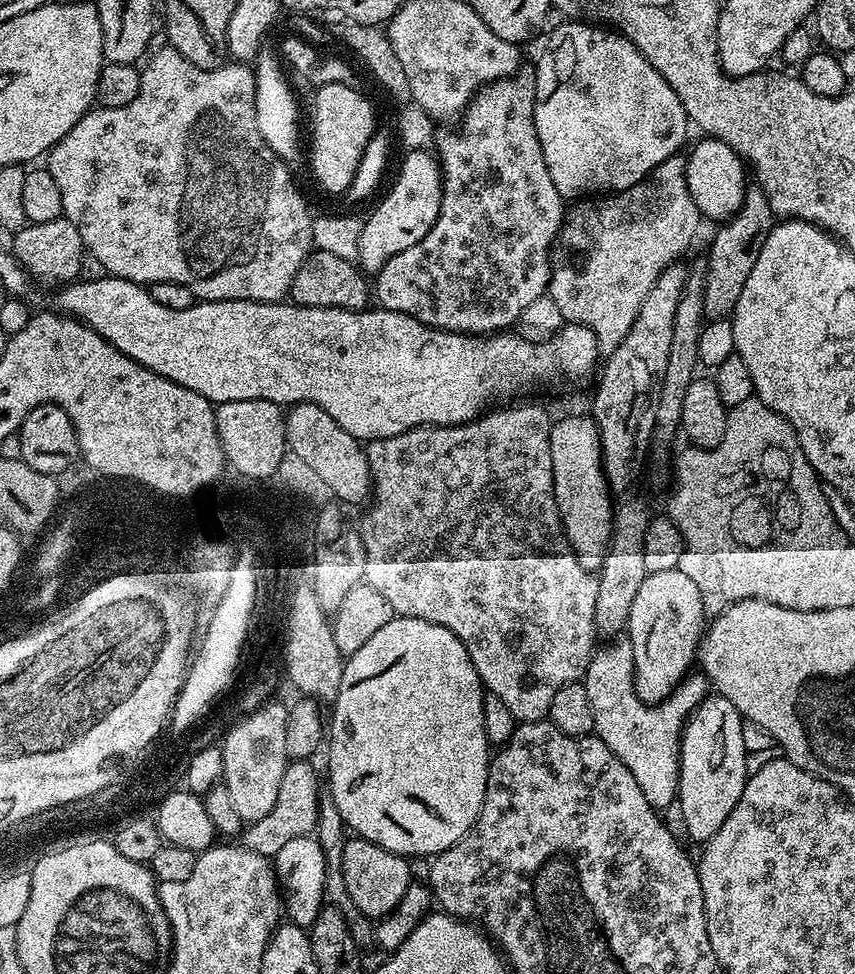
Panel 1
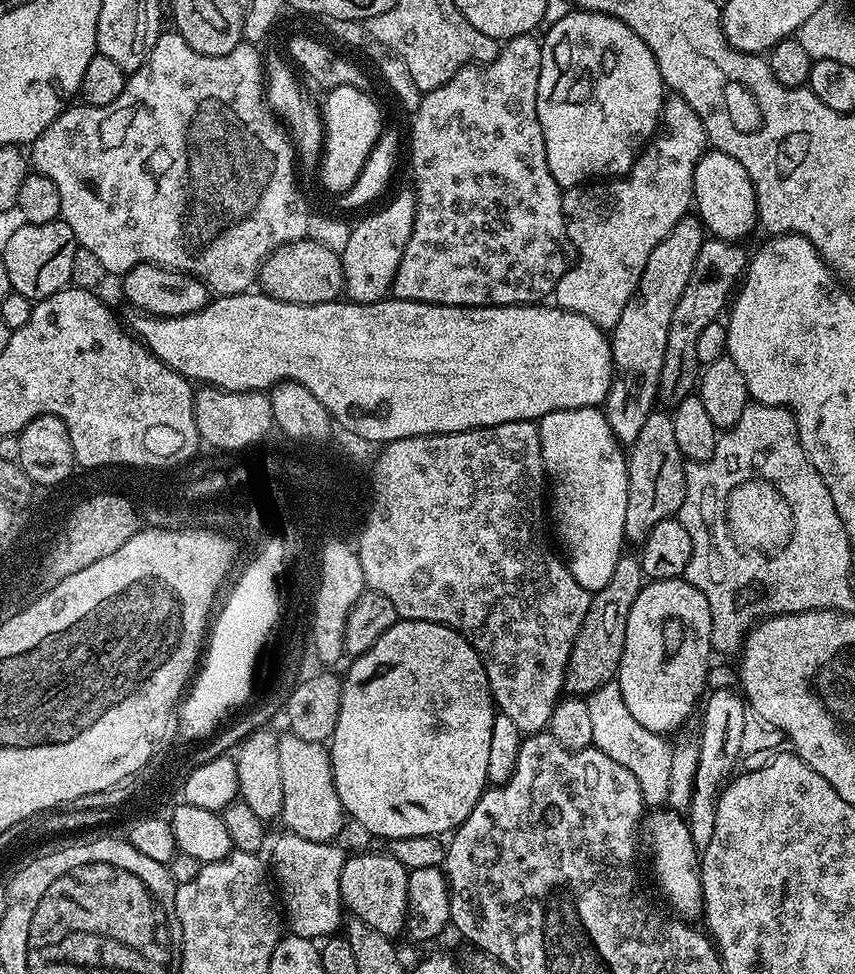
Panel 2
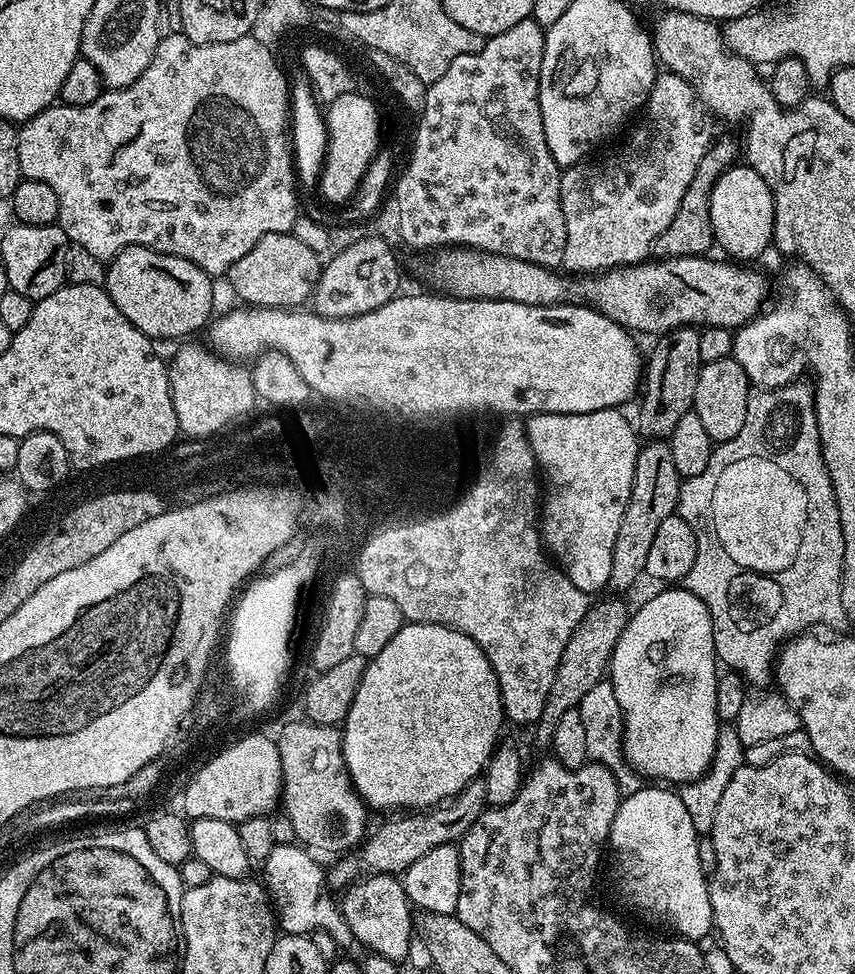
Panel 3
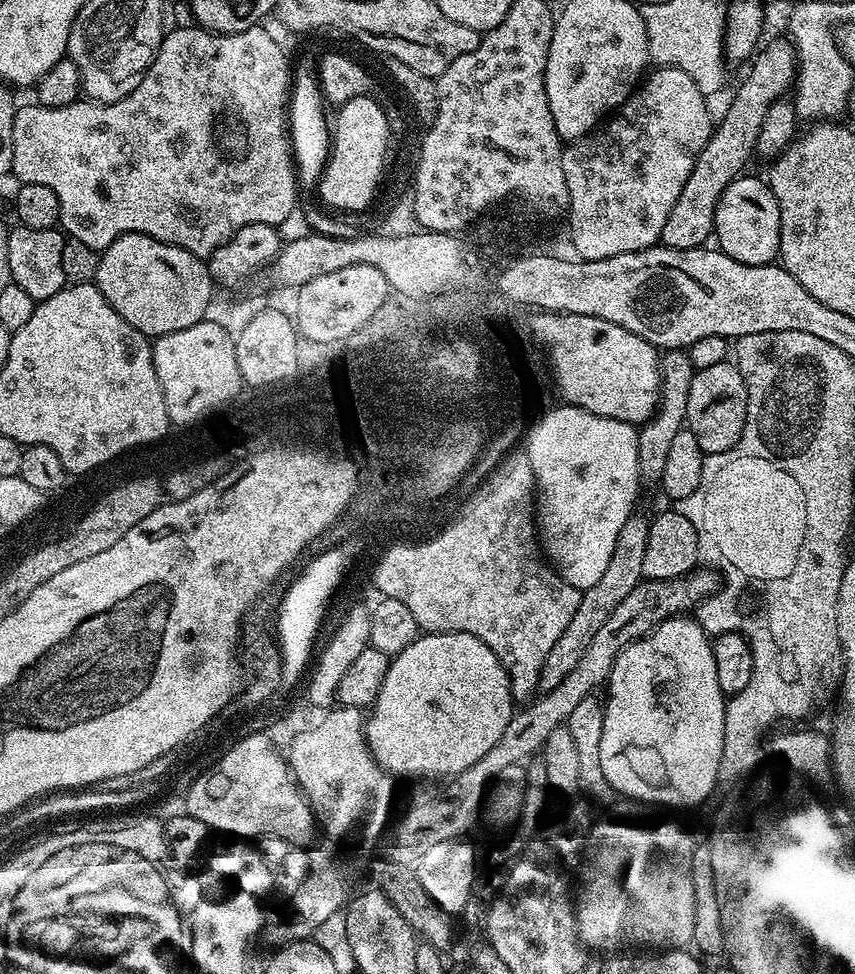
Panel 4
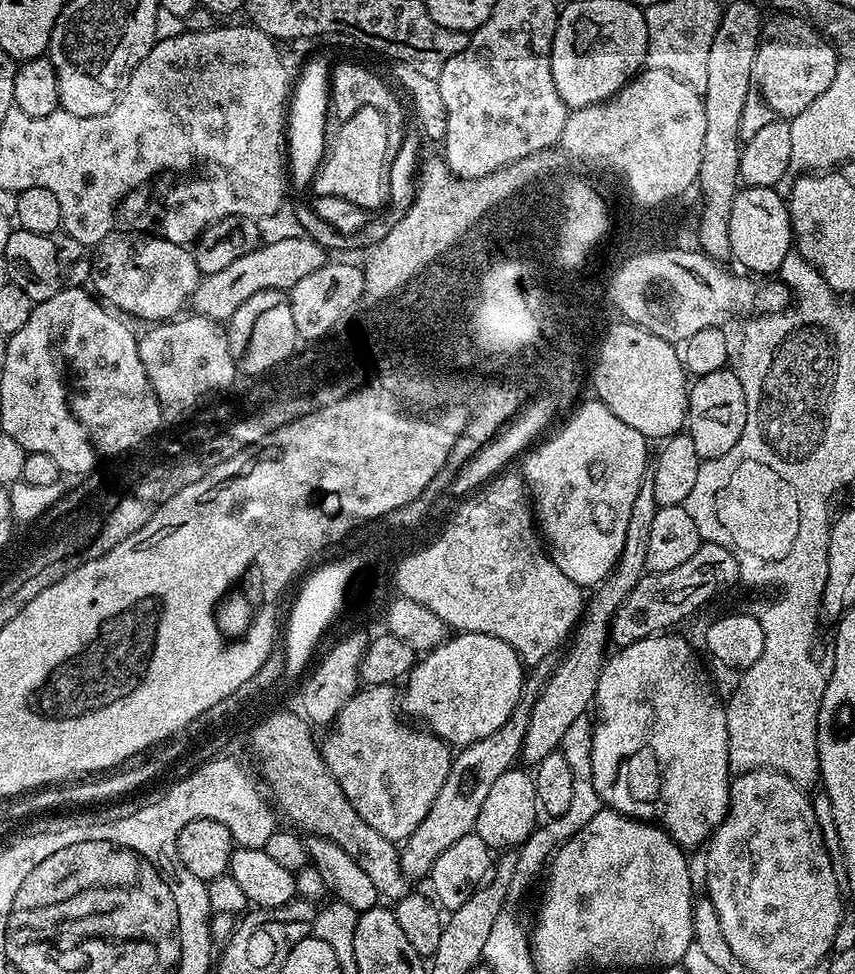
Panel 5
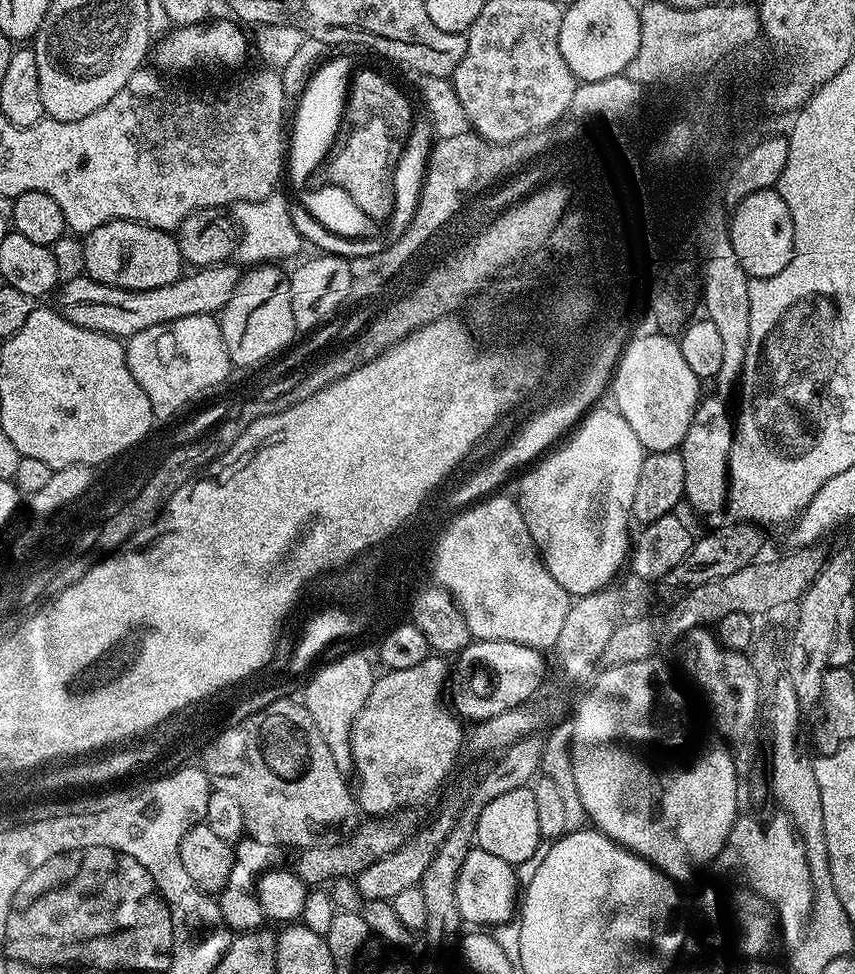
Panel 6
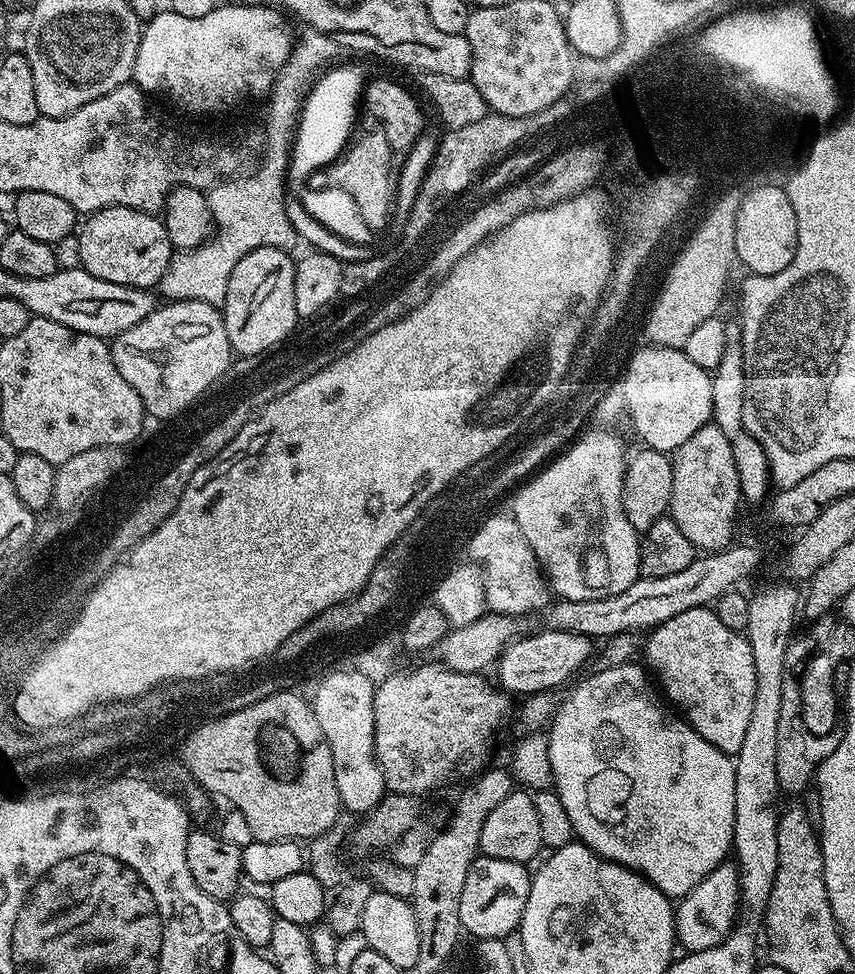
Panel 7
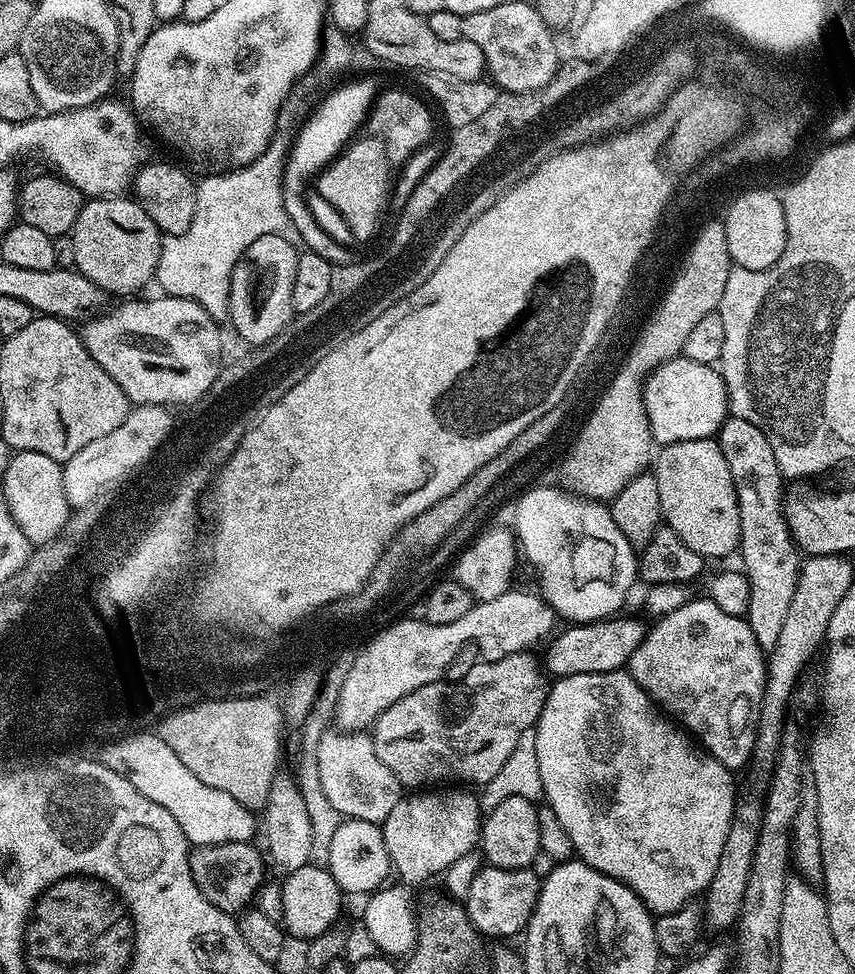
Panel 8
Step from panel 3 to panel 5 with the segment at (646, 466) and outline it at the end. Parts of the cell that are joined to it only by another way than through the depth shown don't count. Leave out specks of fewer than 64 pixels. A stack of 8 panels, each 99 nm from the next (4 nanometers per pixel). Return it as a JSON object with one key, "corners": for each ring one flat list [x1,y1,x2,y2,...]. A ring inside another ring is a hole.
{"corners":[[552,653,540,662,531,665,525,675,522,691,518,698,518,705,514,706,510,716,493,734,478,742,463,745,452,759,450,773,438,792,438,797,427,811,426,818,418,824,414,834,403,841,400,848,400,865,407,878,415,880,422,876,427,877,438,860,439,855,458,842,476,826,478,813,482,810,483,800,487,792,494,786,494,781,506,769,513,767,519,759,522,742,525,740,526,729,530,724,534,705,538,696,545,688,550,674,559,664,559,657]]}

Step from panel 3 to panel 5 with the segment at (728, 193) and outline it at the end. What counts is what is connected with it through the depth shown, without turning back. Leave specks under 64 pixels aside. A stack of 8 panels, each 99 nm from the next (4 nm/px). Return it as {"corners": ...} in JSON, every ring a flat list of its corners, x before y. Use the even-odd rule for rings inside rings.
{"corners":[[741,187,734,198,734,206,730,206,730,242,728,250,731,259,736,259,744,269,752,272,779,273,782,262,793,251,794,237,792,235,792,223,788,213,788,205,783,195,779,196,775,187,750,188]]}

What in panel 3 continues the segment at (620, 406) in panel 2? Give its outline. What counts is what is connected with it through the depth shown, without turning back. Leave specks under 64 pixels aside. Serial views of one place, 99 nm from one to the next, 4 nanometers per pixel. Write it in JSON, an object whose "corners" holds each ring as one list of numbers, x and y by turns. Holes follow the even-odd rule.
{"corners":[[717,135,713,139,706,154,702,154,702,162,698,162,698,170,694,170,694,179,690,182,690,186,686,186,686,194,682,198,682,203,678,205,670,226,666,226,662,234,658,234,655,244,652,245,650,252,653,257,703,256,709,251,708,247,713,247,714,241,710,226,710,194,714,190,714,182,727,168,737,163,741,152,742,148,737,137,735,140,732,136]]}

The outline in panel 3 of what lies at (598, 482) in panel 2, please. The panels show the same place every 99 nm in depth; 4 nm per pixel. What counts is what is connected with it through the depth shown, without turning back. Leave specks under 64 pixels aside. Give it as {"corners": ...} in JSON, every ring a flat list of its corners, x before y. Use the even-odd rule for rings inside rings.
{"corners":[[607,408,606,410,594,410,586,414,546,414,539,413,535,416,527,417,526,427,528,430,528,441,536,455,536,462,539,471,542,473,542,515,538,520,540,538,544,541,544,547,550,553,551,559,568,575,570,582,578,586,578,590,589,594,595,594,599,588,608,588,610,578,611,562,614,559,614,538,618,538,618,525,622,522,622,514,626,510,626,502,630,498,630,490,634,482,634,466,636,465,636,455,640,453,642,447,638,439,637,429,633,421,623,416,620,408]]}

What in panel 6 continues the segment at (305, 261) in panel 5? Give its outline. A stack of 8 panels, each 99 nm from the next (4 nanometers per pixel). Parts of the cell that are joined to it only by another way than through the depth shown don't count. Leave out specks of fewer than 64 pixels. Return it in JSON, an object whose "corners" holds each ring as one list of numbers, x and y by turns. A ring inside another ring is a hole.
{"corners":[[235,263,214,264,211,268,196,268,182,274,170,286,158,286,154,290,126,290,118,286,103,284,87,276,63,281,58,288,58,311,70,322,108,336,127,338,150,326,169,324,178,318,210,316,223,312,226,302,240,281,241,269]]}

